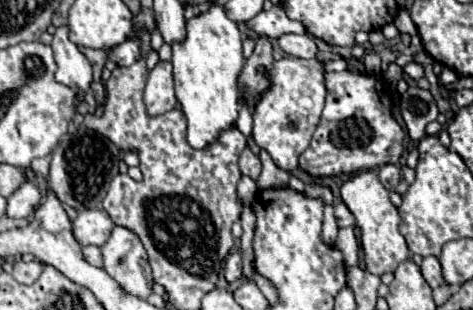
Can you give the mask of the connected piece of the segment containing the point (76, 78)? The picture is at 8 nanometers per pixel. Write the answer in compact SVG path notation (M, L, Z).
M68 26L56 28L52 50L54 50L54 60L58 64L56 80L66 86L78 88L80 90L78 100L82 100L84 92L90 88L92 82L92 66L86 60L86 56L78 50L78 46L68 38Z

